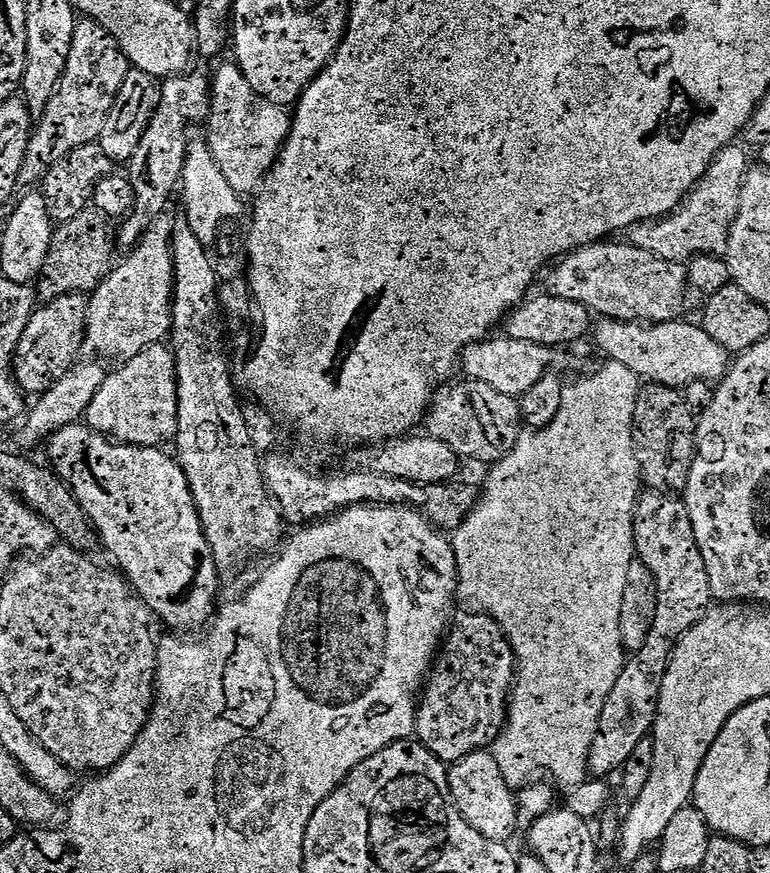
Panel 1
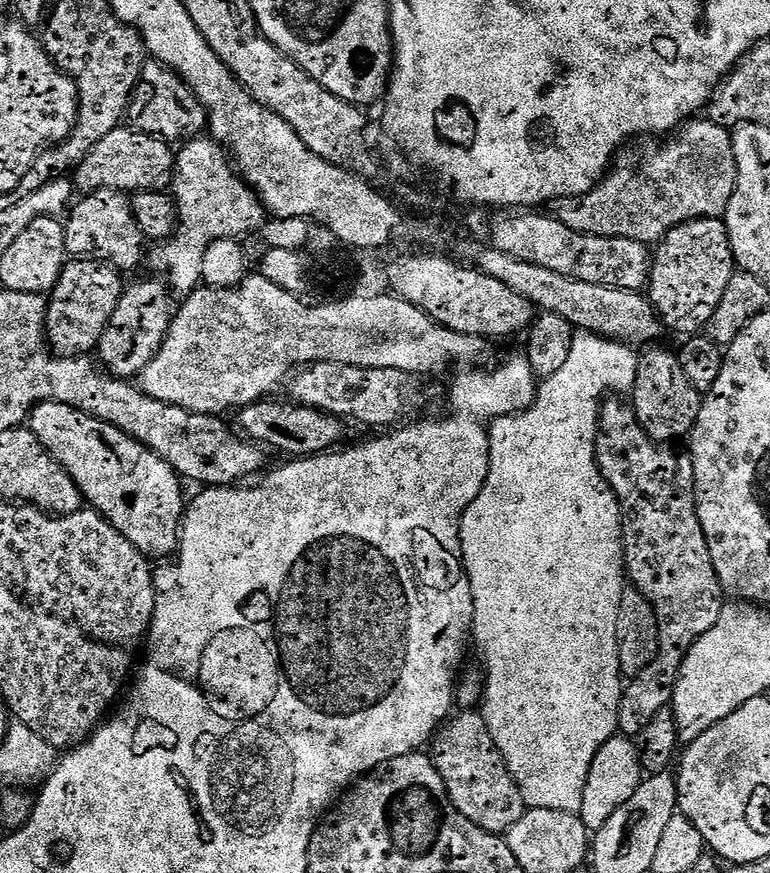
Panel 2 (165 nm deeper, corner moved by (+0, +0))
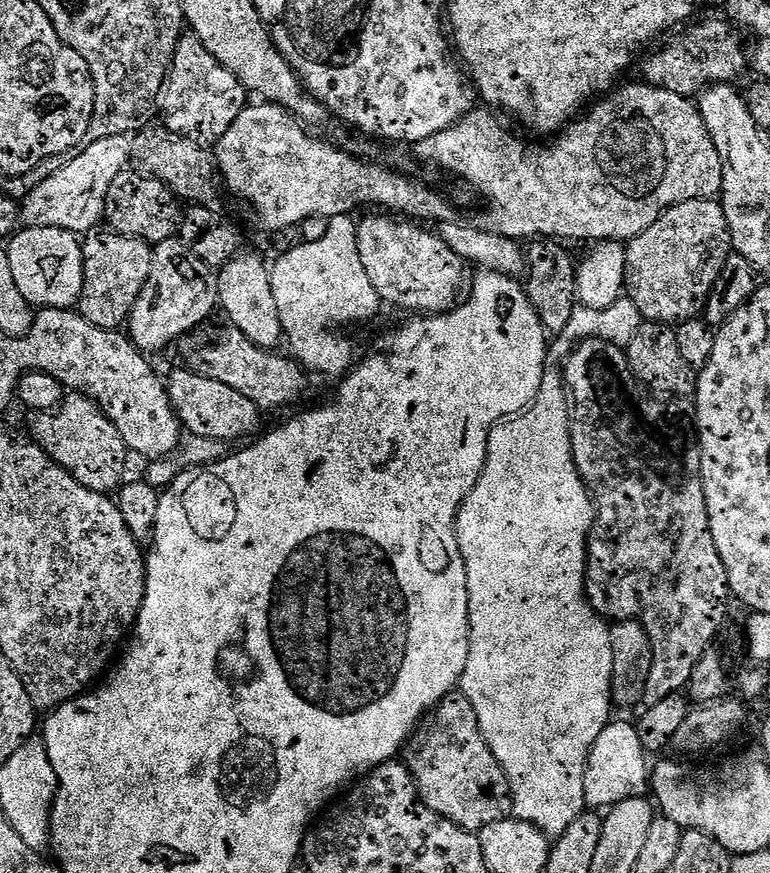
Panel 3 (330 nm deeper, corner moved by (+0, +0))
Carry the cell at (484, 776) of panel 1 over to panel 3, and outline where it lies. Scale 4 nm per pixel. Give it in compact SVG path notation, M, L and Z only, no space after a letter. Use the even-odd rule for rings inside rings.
M453 690L433 705L416 725L407 741L407 750L408 771L430 810L469 830L505 819L510 808L508 779L490 746L486 746L474 706L470 706L463 692Z

